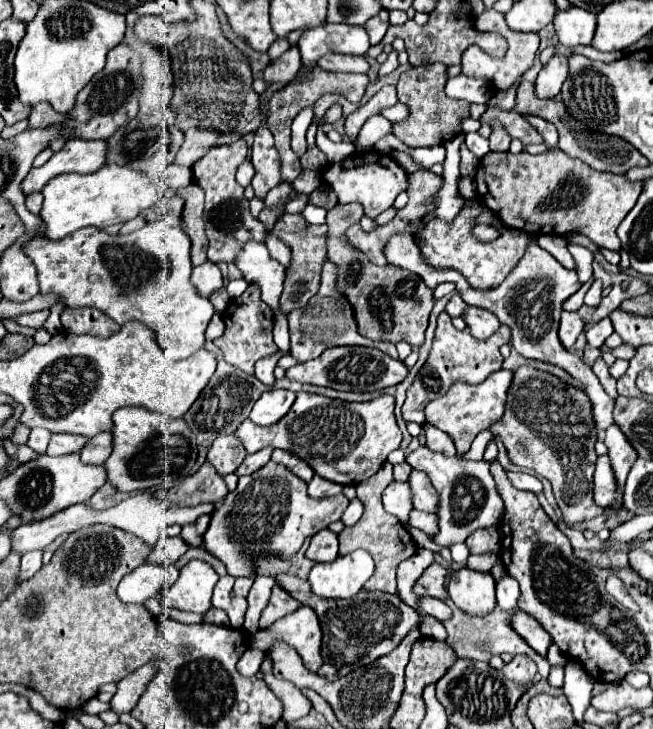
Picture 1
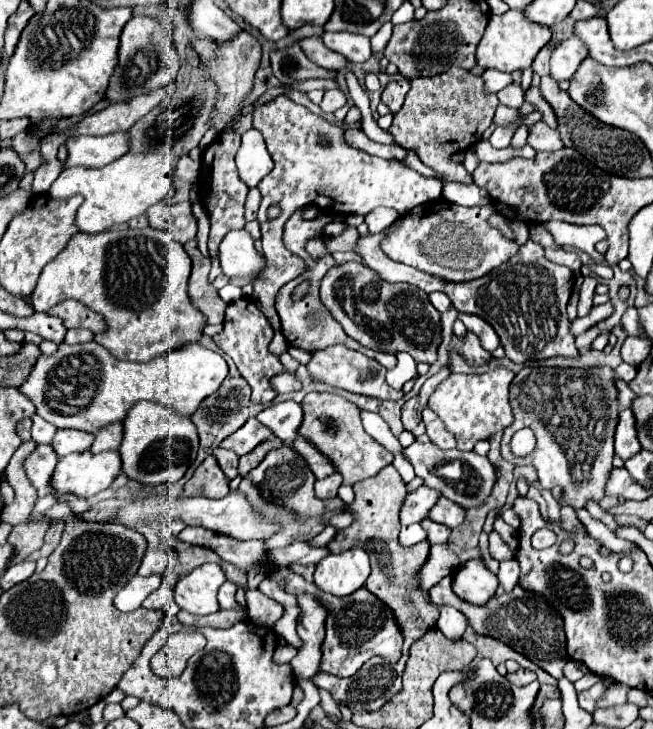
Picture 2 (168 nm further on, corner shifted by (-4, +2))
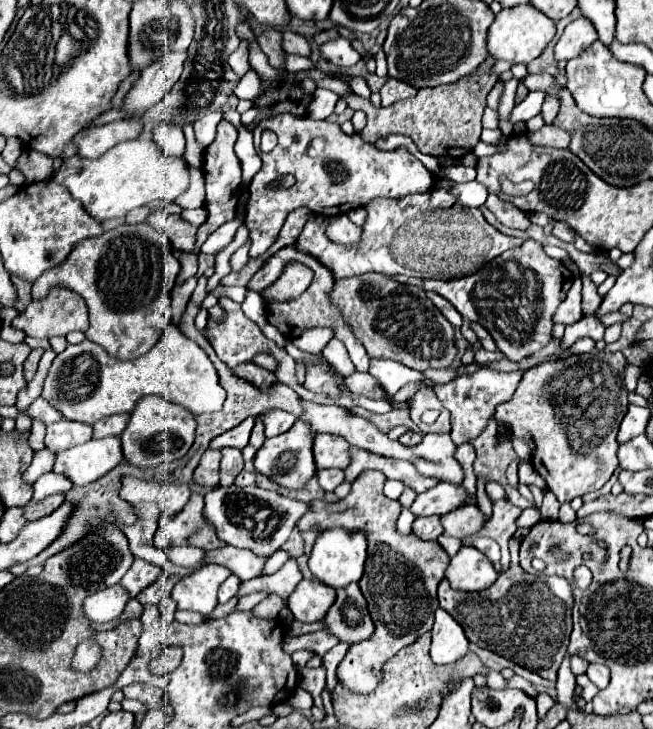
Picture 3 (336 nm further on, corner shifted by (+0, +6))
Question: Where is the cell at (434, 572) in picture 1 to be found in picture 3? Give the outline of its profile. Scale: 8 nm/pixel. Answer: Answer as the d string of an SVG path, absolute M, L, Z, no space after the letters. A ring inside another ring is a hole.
M511 537L511 567L485 591L465 593L451 589L443 579L437 587L439 605L459 621L467 639L479 647L491 649L521 667L539 673L543 679L555 681L557 669L567 655L571 635L571 585L561 577L529 575L519 567L519 541Z

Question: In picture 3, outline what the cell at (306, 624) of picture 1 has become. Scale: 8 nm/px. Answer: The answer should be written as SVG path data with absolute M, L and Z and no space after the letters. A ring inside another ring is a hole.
M303 579L289 597L289 609L297 621L315 623L325 617L333 601L335 589L329 589L321 581Z

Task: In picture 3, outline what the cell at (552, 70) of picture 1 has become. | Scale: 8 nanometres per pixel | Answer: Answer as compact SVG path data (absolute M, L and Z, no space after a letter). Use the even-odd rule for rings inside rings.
M579 17L577 21L569 23L561 35L561 39L555 45L555 61L569 61L573 57L579 57L579 53L585 51L593 41L597 39L597 31L585 17Z

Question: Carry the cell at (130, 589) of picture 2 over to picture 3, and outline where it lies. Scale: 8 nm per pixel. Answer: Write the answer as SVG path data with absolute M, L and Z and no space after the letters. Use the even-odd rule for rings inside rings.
M117 583L113 587L107 587L103 591L97 591L97 593L89 595L87 601L83 603L85 615L95 623L115 621L123 613L129 599L131 597L127 597L127 589L123 589L123 585Z

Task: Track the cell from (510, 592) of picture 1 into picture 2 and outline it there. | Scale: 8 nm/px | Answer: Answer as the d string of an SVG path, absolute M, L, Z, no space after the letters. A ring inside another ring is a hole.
M515 559L501 561L497 577L499 577L499 583L503 585L503 589L505 589L505 591L513 589L513 587L515 587L515 583L517 583L517 579L519 579L519 563L517 563Z

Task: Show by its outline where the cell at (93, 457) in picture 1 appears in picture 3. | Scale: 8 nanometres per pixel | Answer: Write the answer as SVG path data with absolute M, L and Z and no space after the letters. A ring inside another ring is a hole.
M123 413L123 415L109 415L109 417L103 417L99 419L95 425L93 425L93 439L101 439L101 437L119 437L123 433L123 429L127 427L127 421L129 421L129 415Z

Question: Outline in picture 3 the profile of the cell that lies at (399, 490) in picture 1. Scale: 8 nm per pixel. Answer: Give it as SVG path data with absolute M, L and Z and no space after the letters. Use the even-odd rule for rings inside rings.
M437 483L435 487L419 493L409 509L415 517L443 515L443 513L449 513L451 509L459 507L465 501L467 501L467 493L465 493L463 485Z

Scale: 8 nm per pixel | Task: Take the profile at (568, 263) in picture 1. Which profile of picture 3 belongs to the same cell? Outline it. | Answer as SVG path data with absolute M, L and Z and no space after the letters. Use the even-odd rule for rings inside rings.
M583 277L583 301L581 301L583 313L585 313L585 315L595 313L595 309L597 309L599 303L601 303L601 299L603 299L603 297L597 293L597 285L595 285L589 277Z

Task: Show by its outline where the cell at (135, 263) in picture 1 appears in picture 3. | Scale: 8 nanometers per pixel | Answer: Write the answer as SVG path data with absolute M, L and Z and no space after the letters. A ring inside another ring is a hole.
M147 223L119 225L111 231L105 231L99 237L89 237L79 241L79 245L75 245L75 249L71 249L71 253L67 255L67 261L59 263L57 267L51 267L33 283L31 295L33 299L41 301L47 297L47 293L53 287L65 287L79 293L87 301L87 309L89 309L91 327L85 333L87 339L105 347L107 353L115 359L133 361L143 353L147 353L159 341L159 337L167 329L167 323L171 321L171 293L179 269L181 265L173 257L173 247L169 239L161 235L157 229L153 229Z

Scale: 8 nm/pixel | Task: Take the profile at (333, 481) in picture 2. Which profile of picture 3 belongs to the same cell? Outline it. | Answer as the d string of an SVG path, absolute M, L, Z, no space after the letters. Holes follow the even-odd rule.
M343 469L317 471L317 481L325 491L333 491L339 483L343 483Z

